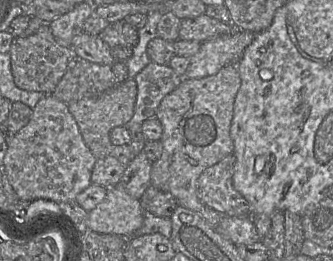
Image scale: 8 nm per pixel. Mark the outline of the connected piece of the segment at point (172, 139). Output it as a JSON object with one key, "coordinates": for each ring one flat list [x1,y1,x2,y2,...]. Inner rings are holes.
{"coordinates":[[230,63,218,73,203,78,183,78,182,82,166,95,156,112,163,126,162,154,151,166,151,185,170,193,178,205,201,215,216,227,221,213,203,204,197,196,197,180,201,173,234,151,230,135,233,108,241,78,236,63]]}

